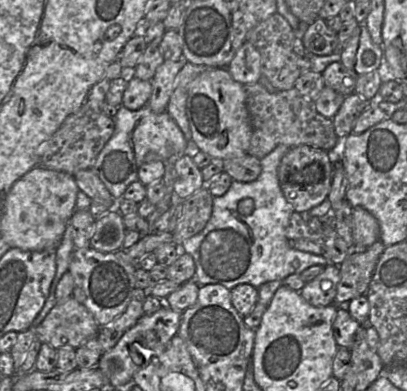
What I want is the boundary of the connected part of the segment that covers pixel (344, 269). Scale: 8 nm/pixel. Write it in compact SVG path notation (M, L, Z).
M377 241L364 252L351 250L339 265L340 281L333 304L349 302L353 298L366 295L378 258L384 249L385 245Z

